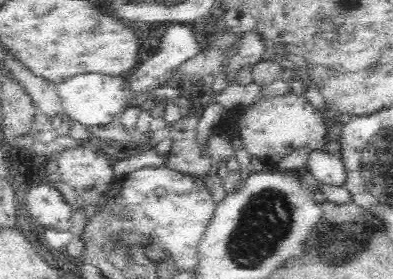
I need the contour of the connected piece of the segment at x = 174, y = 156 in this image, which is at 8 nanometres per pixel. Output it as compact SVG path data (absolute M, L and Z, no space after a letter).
M193 111L188 116L180 118L178 122L167 124L168 134L172 137L172 147L170 152L167 153L169 156L167 167L187 175L204 178L206 174L211 174L214 171L214 166L207 151L206 143L200 144L196 139L200 116L201 113L194 113Z

